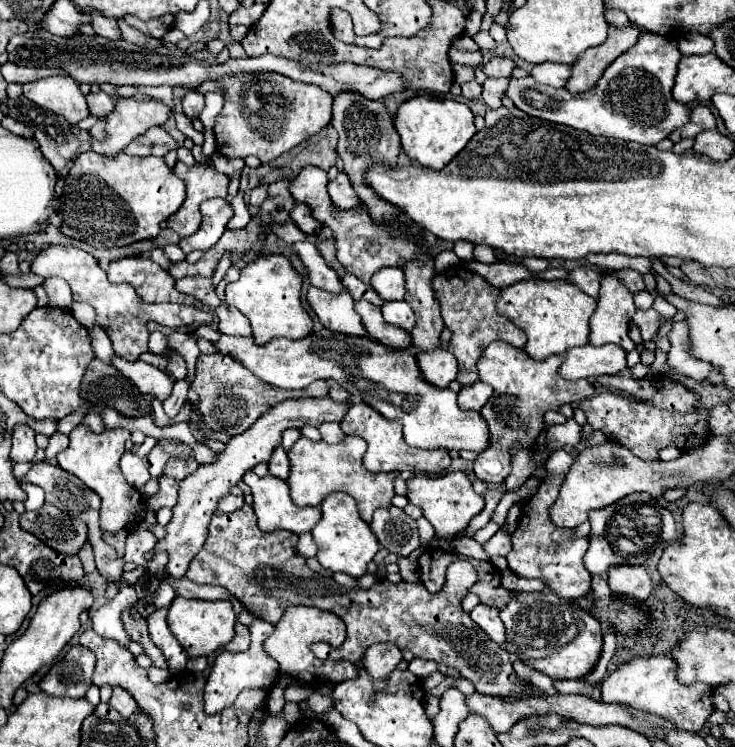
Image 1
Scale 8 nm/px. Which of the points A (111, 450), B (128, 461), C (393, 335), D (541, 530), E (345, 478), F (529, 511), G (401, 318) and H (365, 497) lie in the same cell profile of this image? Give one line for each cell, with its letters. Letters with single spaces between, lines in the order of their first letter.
A
B
C
D F
E H
G

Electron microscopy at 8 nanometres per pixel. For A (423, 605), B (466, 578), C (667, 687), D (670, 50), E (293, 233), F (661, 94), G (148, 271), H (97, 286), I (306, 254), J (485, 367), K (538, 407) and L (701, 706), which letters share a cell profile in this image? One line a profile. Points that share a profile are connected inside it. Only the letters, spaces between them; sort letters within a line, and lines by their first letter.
A B
C L
D F
E
G
H
I
J K

